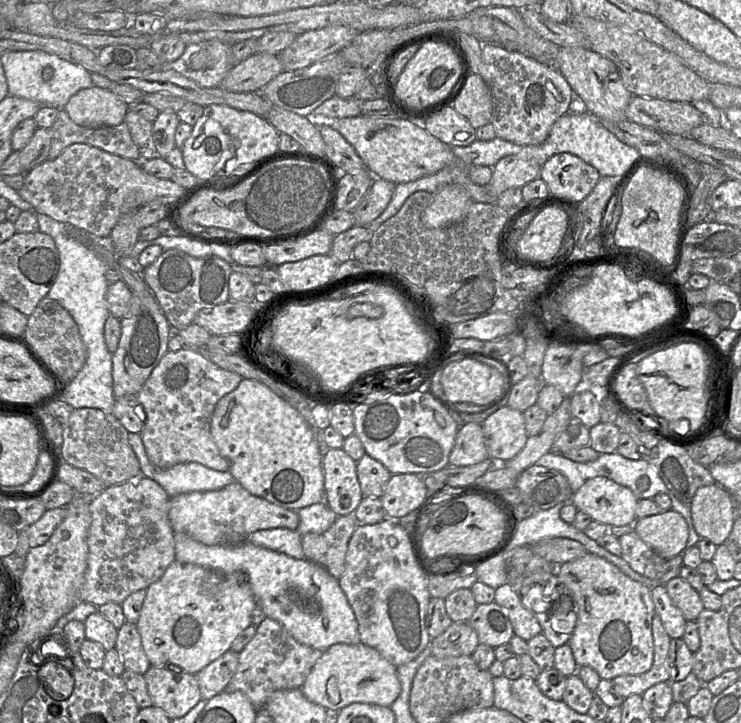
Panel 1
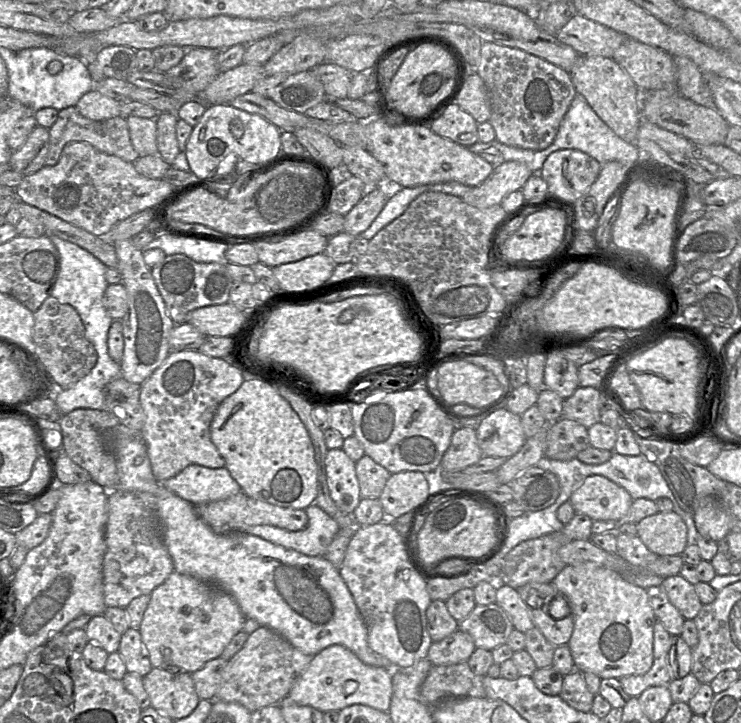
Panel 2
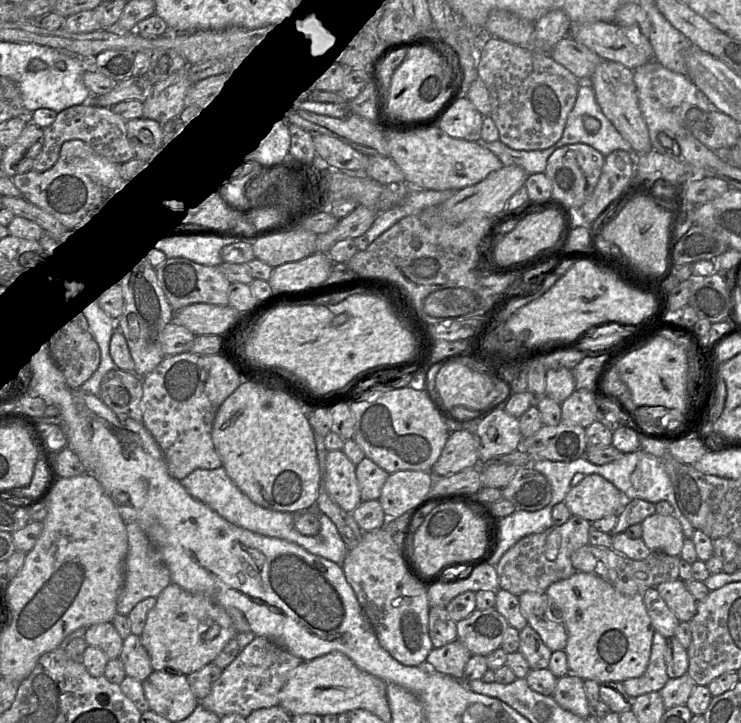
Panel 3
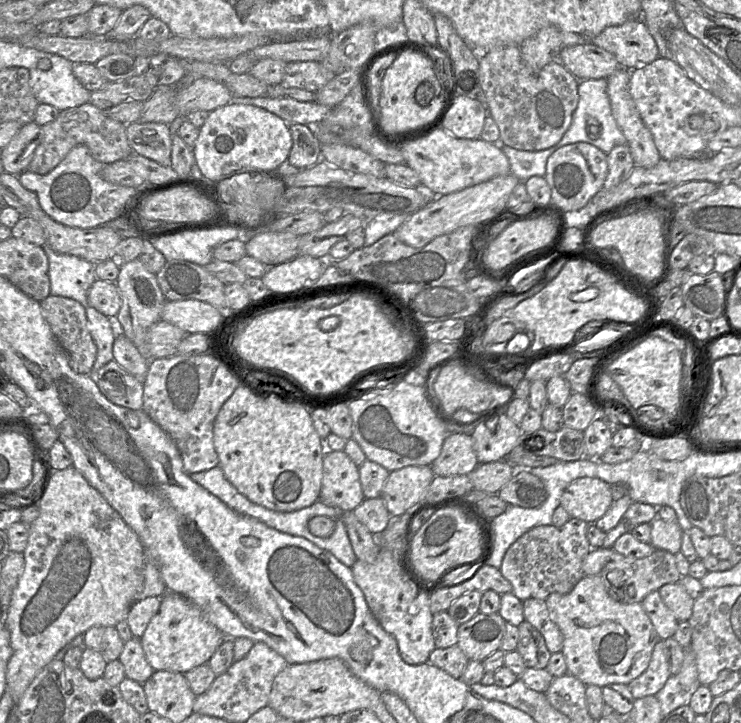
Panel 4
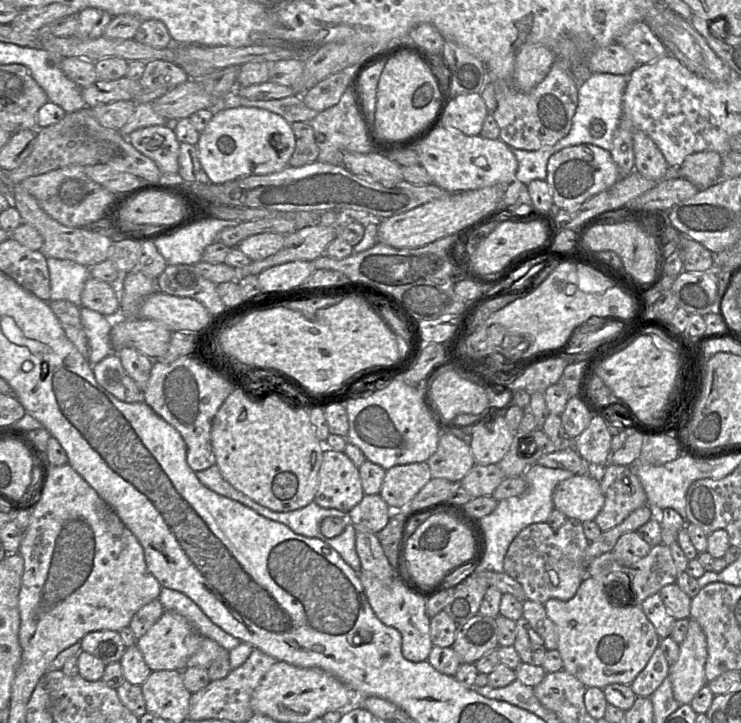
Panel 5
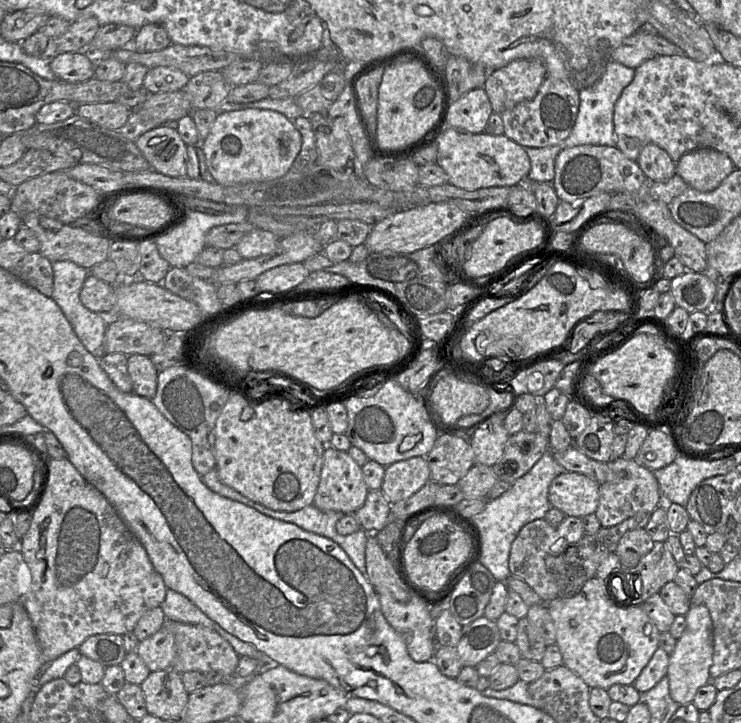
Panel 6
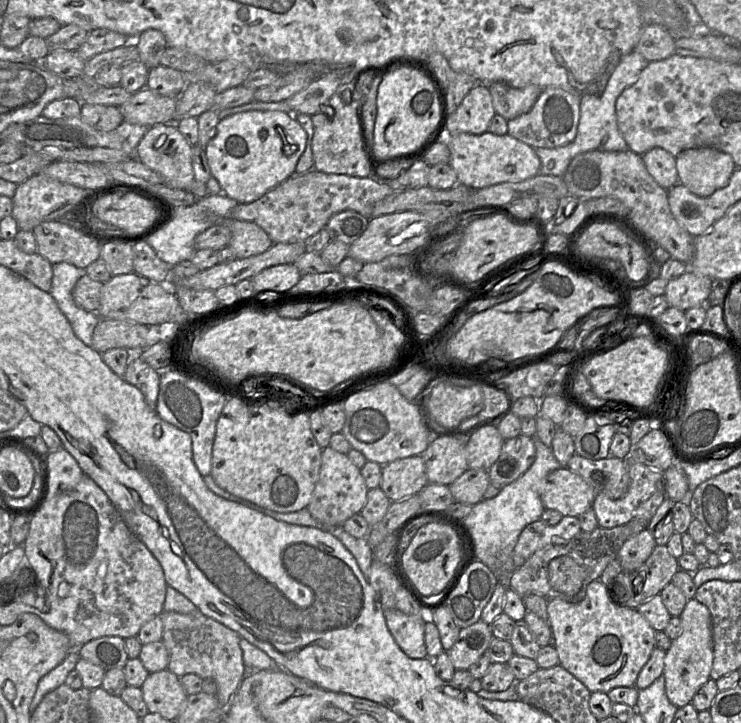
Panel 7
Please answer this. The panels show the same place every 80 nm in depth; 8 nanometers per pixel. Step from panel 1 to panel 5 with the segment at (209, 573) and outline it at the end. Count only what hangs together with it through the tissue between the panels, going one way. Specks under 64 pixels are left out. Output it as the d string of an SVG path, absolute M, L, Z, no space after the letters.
M164 611L136 645L151 671L183 671L190 657L187 638L192 632L196 631L183 616Z

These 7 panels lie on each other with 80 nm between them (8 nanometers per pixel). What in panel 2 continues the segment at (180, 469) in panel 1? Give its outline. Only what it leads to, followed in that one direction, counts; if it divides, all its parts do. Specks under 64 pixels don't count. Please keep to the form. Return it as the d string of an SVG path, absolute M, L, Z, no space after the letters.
M191 464L174 477L159 482L193 505L224 500L242 492L226 467L208 468Z

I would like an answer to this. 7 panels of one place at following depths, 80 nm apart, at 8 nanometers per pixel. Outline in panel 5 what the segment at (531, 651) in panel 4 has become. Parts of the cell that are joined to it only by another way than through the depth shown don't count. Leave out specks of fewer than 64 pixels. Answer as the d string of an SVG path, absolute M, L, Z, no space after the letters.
M523 616L516 621L516 626L517 636L513 646L521 661L541 666L547 652L543 639Z

